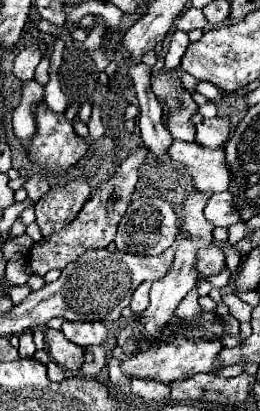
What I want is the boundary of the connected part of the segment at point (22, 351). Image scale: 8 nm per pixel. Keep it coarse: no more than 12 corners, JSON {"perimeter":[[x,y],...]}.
{"perimeter":[[30,332],[20,334],[20,358],[32,358],[36,348]]}

